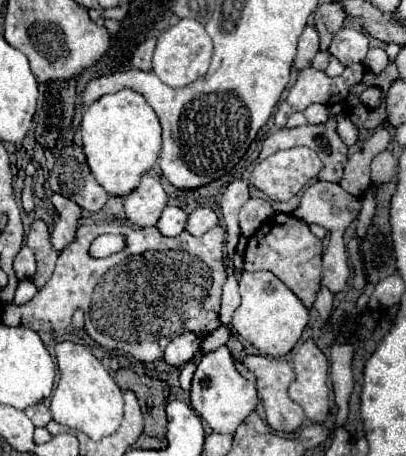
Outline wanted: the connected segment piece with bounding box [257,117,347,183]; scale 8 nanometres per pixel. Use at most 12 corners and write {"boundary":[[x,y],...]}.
{"boundary":[[333,117],[325,125],[279,129],[257,161],[279,149],[311,147],[325,167],[319,181],[339,183],[347,163]]}

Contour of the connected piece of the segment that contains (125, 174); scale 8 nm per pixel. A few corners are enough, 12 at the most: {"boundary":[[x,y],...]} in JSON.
{"boundary":[[123,89],[85,109],[95,181],[127,197],[159,157],[161,125]]}

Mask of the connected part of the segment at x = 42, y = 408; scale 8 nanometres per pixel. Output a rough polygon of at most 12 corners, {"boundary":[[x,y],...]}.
{"boundary":[[45,403],[25,409],[35,427],[51,421],[51,409]]}

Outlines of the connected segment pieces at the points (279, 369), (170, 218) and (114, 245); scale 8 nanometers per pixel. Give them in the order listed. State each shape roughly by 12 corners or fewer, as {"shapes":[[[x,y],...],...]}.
{"shapes":[[[294,347],[271,359],[247,355],[269,427],[297,431],[303,409],[287,395]],[[167,205],[159,223],[165,237],[185,231],[187,213]],[[99,235],[91,245],[93,257],[107,257],[123,249],[119,235]]]}

